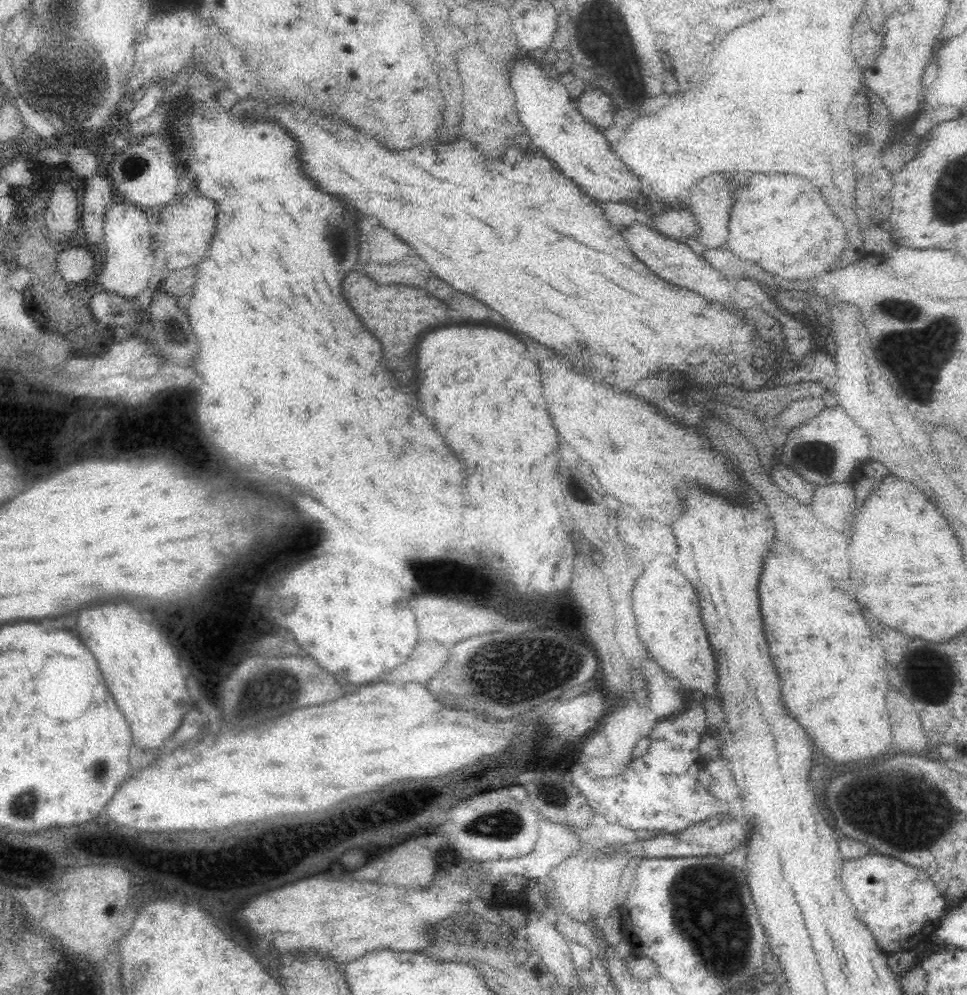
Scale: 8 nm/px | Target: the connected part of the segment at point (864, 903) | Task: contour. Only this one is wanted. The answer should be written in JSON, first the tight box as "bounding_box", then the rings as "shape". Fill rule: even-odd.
{"bounding_box":[841,852,950,954],"shape":[[[875,852],[858,859],[844,858],[841,868],[841,881],[844,893],[857,911],[857,918],[866,922],[866,926],[870,928],[877,944],[887,954],[914,951],[920,944],[927,942],[930,934],[933,934],[936,930],[934,922],[939,923],[950,907],[947,900],[938,894],[938,890],[930,882],[930,877],[926,876],[923,870]]]}

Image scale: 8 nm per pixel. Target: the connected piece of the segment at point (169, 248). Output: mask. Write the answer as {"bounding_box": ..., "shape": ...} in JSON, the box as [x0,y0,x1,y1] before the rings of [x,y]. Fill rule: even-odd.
{"bounding_box":[150,196,218,273],"shape":[[[186,196],[179,201],[173,200],[172,204],[162,206],[153,214],[159,235],[157,243],[150,245],[158,245],[163,248],[167,266],[172,273],[189,272],[190,264],[200,264],[204,260],[204,256],[208,254],[210,242],[216,232],[216,216],[218,216],[218,208],[212,198]]]}

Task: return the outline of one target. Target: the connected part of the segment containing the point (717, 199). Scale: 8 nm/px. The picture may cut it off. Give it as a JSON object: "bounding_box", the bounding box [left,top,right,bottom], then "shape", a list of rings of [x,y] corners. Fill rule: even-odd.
{"bounding_box":[684,174,736,248],"shape":[[[718,174],[704,178],[687,196],[690,200],[684,200],[698,227],[695,236],[698,242],[706,248],[720,248],[728,242],[730,212],[736,202],[732,192],[726,188],[724,178]]]}

